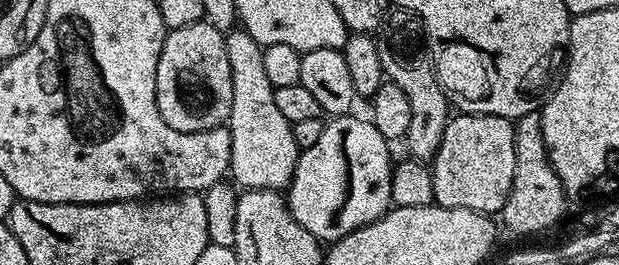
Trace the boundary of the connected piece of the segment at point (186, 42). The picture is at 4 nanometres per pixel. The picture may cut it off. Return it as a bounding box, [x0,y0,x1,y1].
[157,22,233,132]

